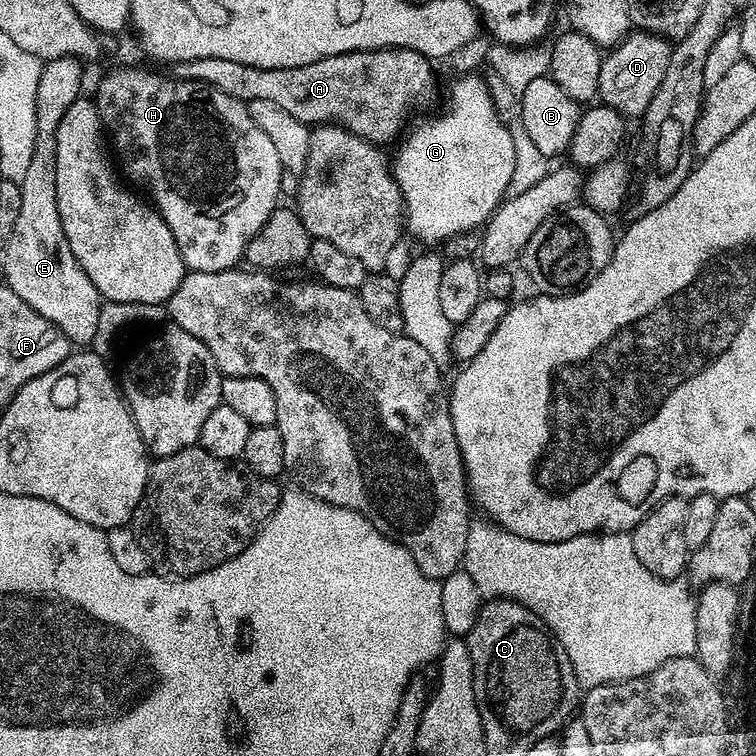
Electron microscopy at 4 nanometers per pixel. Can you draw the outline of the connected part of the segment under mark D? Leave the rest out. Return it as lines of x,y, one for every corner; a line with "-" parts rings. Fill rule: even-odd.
639,30
629,31
628,35
601,59
598,70
599,103
610,106
624,117
643,117
646,106
650,106
650,98
658,91
658,85
666,74
666,65
670,63
672,44
663,36
655,36
652,32

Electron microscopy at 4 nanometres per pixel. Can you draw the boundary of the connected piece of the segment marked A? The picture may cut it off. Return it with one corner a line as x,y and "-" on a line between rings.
375,48
365,52
334,54
318,62
310,62
310,66
293,68
255,68
242,62
230,62
230,58
198,58
175,65
174,75
177,80
197,80
209,84
222,90
222,94
230,94
245,102
261,99
274,107
286,110
291,118
309,126
338,124
356,136
371,140
377,146
385,146
384,144
390,143
392,139
395,141
409,127
408,115
415,108
424,108
435,98
436,76
432,73
432,68
433,61
414,50

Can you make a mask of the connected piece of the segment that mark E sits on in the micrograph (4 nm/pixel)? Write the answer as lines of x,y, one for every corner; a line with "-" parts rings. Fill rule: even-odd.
63,56
57,60
50,60
44,64
42,78
38,82
38,98
36,99
36,133
34,134
34,155
26,174
18,181
22,194
22,207
18,210
18,218
14,221
14,230
10,238
3,245
4,248
4,276
8,288
30,306
30,310
38,310
46,322
54,322
62,334
76,346
91,345
94,334
98,330
98,314
102,297
94,282
86,278
86,270
78,266
74,254
70,250
70,242
66,242
62,230
62,218
58,214
58,186
56,185
56,135
58,122
62,122
62,114
70,110
75,100
81,99
80,83
84,80
81,61
74,56

